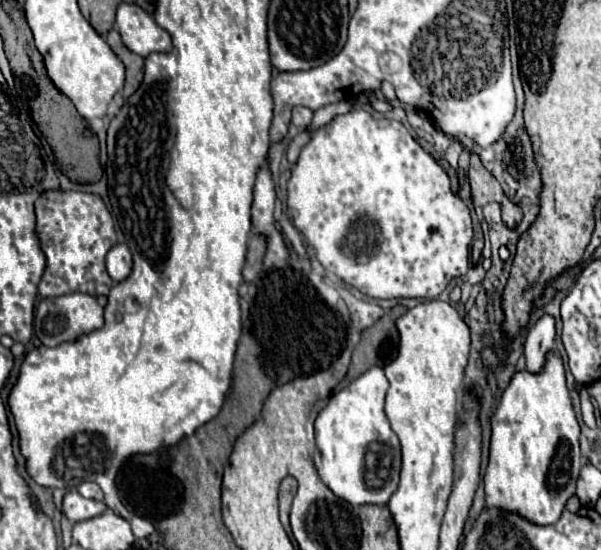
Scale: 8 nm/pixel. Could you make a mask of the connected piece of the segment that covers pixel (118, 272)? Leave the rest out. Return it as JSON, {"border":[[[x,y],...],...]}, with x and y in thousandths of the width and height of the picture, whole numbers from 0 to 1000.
{"border":[[[191,445],[178,460],[178,496],[188,507],[188,515],[198,515],[211,507],[218,496],[218,456],[211,445]]]}

